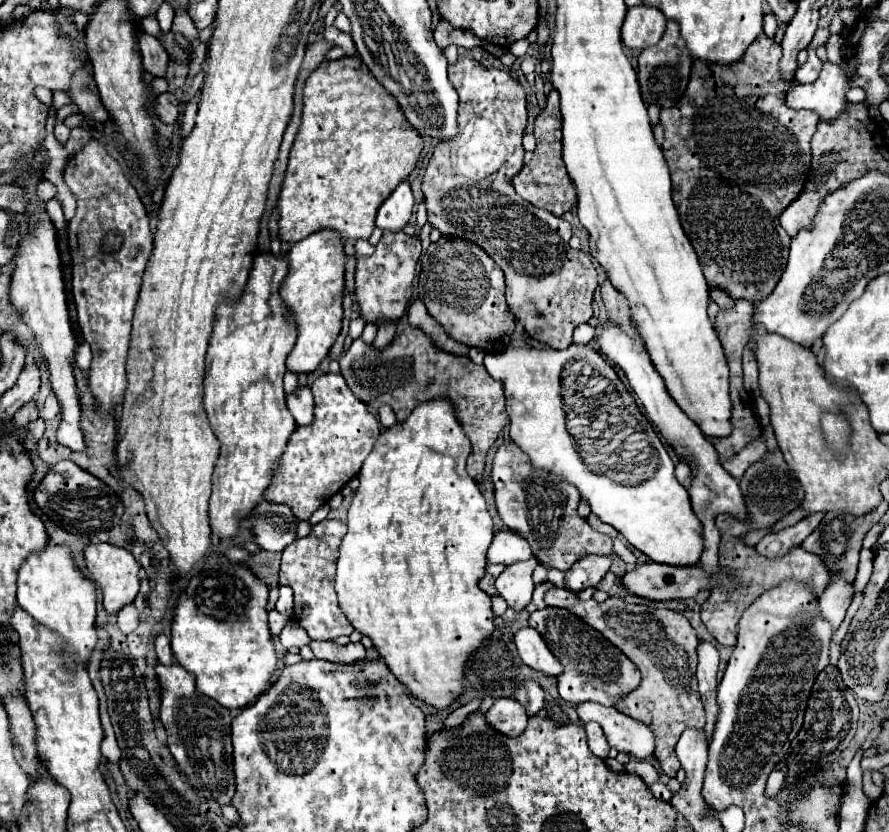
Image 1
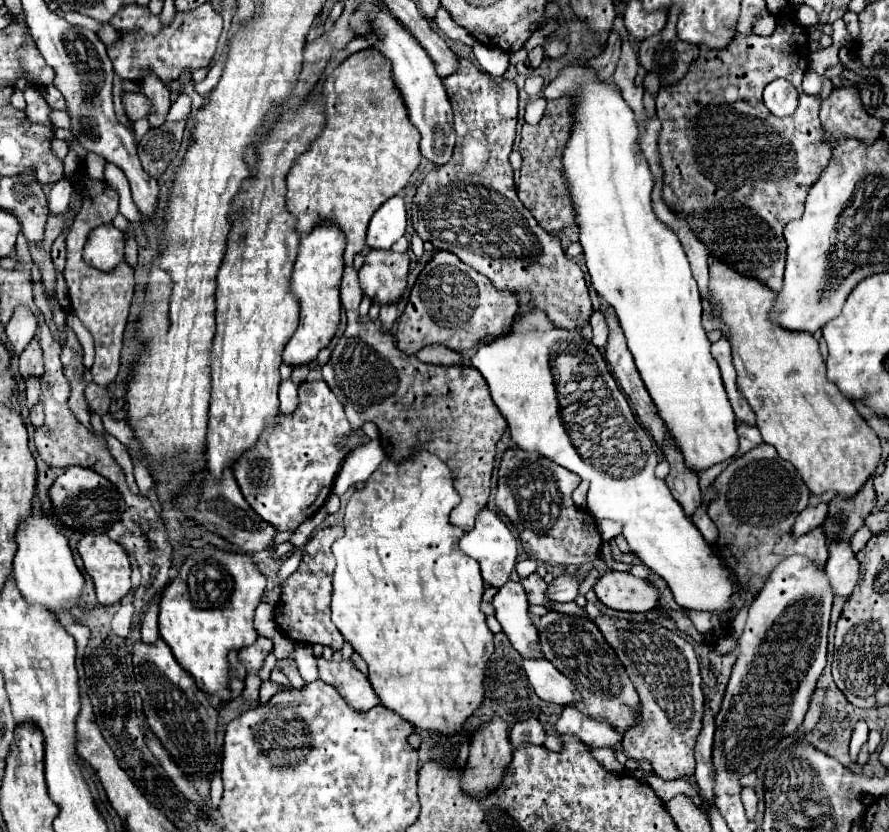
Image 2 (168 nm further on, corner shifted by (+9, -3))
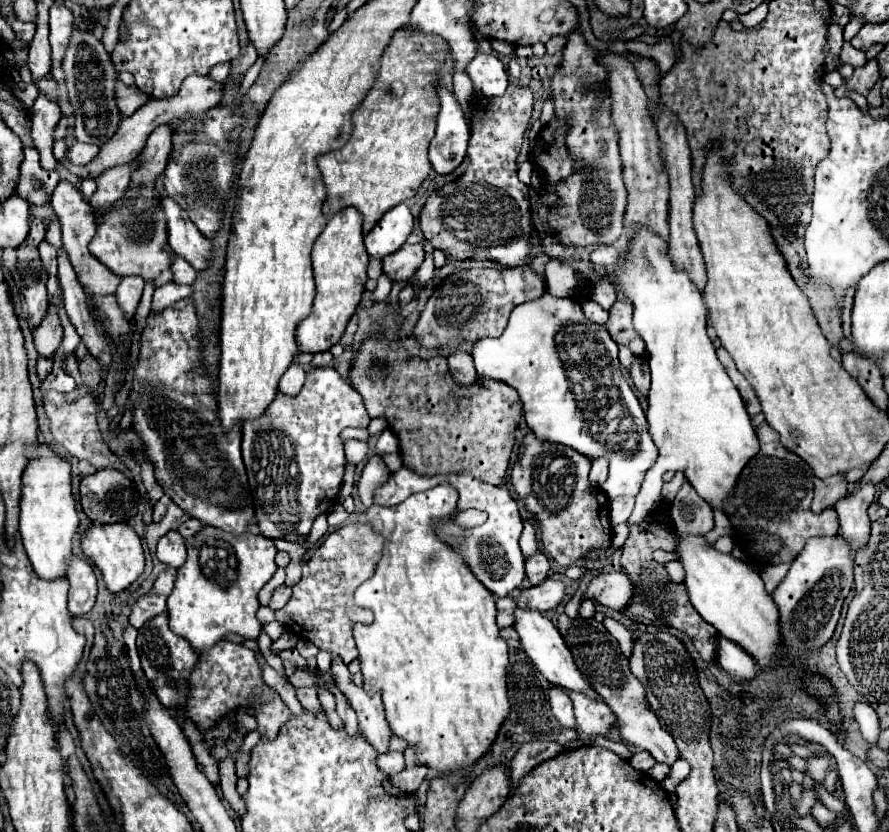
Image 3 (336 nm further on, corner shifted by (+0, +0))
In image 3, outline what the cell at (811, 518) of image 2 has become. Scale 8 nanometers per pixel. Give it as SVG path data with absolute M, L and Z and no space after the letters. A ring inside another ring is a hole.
M831 476L825 480L815 478L815 498L811 504L811 510L815 514L821 514L827 508L833 508L837 500L845 498L847 484L843 482L843 476Z

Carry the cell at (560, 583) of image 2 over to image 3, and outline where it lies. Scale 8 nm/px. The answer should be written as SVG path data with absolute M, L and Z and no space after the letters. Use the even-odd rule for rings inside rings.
M547 578L543 584L523 590L517 604L523 608L529 606L533 610L547 612L547 610L553 610L563 600L563 596L565 596L565 582Z

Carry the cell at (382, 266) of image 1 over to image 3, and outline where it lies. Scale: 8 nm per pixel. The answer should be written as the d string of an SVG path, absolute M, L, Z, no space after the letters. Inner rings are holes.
M403 244L397 252L387 254L381 260L383 274L393 282L411 280L417 274L417 268L421 266L423 258L425 258L425 252L421 244Z

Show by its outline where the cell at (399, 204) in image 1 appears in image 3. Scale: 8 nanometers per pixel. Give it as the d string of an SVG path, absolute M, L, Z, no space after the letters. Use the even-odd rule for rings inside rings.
M397 204L375 224L375 228L365 236L365 246L369 256L383 258L387 252L399 250L407 236L413 232L413 214L407 204Z

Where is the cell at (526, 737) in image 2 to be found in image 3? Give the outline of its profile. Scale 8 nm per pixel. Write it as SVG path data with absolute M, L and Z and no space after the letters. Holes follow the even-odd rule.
M531 740L527 744L521 744L519 752L515 754L515 758L511 760L511 782L513 788L517 786L519 778L523 774L527 774L533 766L541 764L543 760L549 760L553 756L557 756L559 752L563 752L563 746L559 746L557 742L539 742L539 740Z

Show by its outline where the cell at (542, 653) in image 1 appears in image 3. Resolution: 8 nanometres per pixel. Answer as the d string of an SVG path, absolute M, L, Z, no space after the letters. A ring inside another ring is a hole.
M563 688L567 696L571 698L575 706L575 718L577 718L577 734L581 740L589 740L591 736L605 736L615 722L615 716L611 708L601 698L591 698L585 692L571 692L569 688Z

